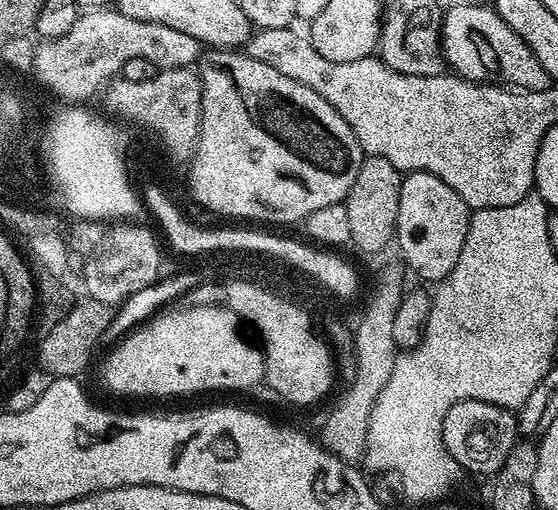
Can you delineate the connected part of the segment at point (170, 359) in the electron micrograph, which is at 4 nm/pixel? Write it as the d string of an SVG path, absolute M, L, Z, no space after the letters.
M192 305L190 307L178 307L172 313L169 311L160 312L158 315L146 320L138 328L134 328L122 340L110 350L112 352L107 357L107 362L103 365L103 381L115 393L128 393L131 397L179 397L182 393L211 393L214 389L247 389L250 385L255 385L264 380L263 375L263 354L258 344L250 345L243 338L243 333L239 330L241 318L226 305Z

